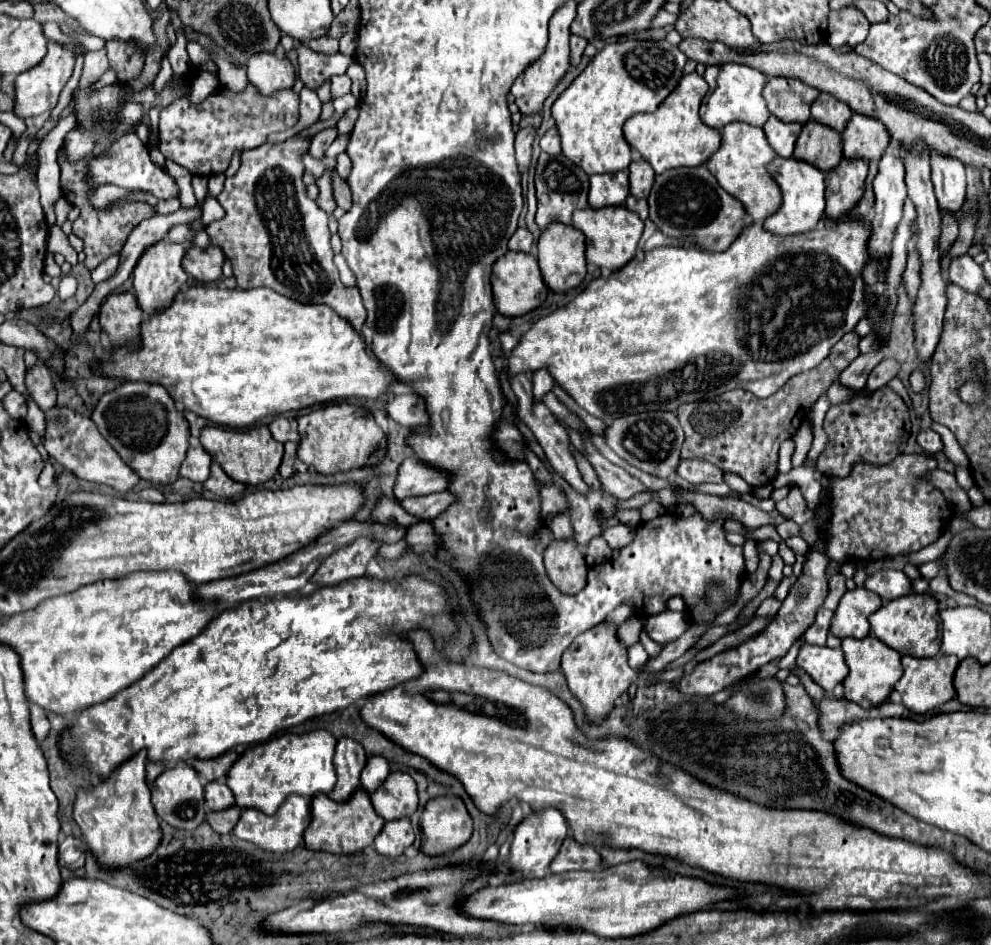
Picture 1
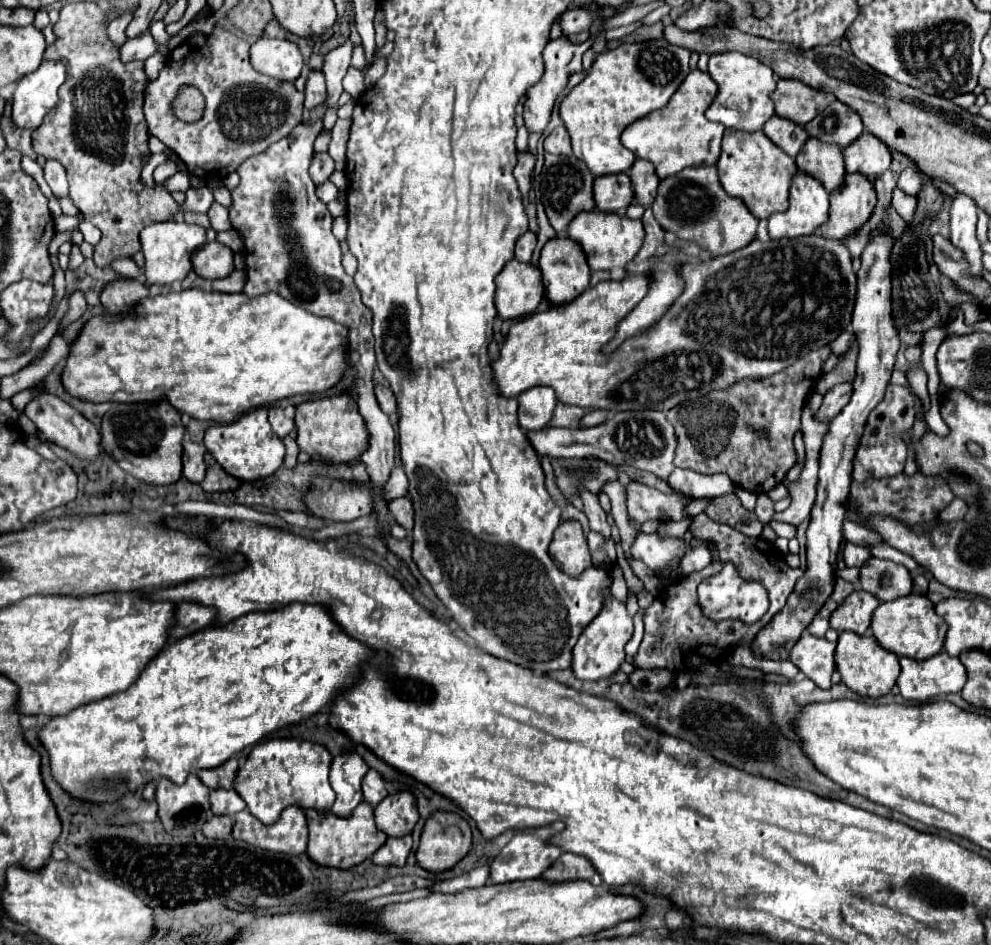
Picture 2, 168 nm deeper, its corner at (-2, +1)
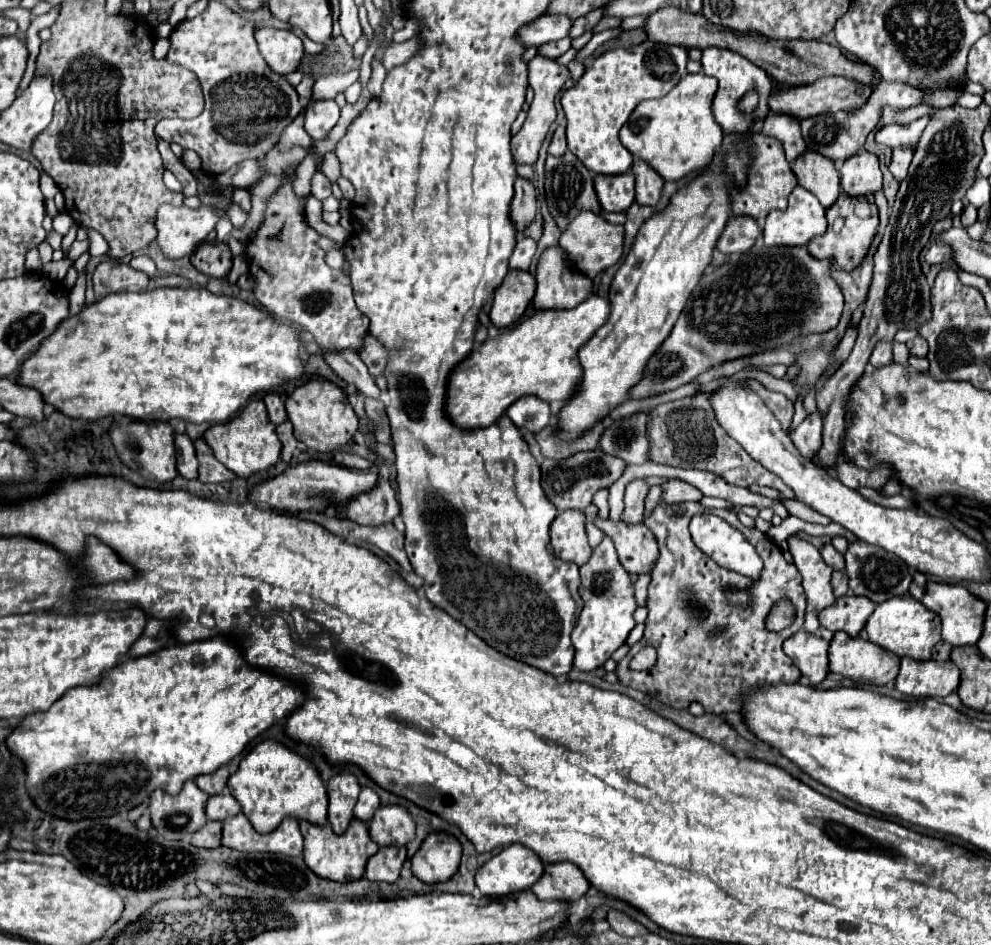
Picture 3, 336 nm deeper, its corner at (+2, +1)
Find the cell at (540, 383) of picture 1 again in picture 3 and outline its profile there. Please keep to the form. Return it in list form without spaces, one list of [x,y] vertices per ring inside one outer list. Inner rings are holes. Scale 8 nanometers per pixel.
[[[523,396],[517,402],[513,402],[507,408],[507,416],[513,420],[513,424],[519,430],[539,432],[551,422],[551,410],[549,402],[537,398],[537,396]]]

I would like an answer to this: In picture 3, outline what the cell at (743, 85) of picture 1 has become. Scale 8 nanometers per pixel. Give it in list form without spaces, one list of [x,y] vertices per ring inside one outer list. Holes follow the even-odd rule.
[[[709,48],[703,52],[703,58],[701,58],[701,64],[703,64],[703,72],[709,74],[709,76],[715,76],[719,80],[719,90],[713,98],[713,116],[717,120],[717,124],[725,130],[725,132],[747,132],[749,128],[753,128],[757,122],[763,122],[763,118],[769,114],[769,106],[767,106],[767,98],[769,98],[769,92],[773,88],[773,82],[771,78],[767,76],[765,70],[761,70],[759,66],[755,66],[753,62],[749,62],[747,58],[743,58],[741,54],[737,52],[731,52],[731,50],[721,50],[721,48]],[[749,92],[757,92],[759,94],[759,104],[757,108],[753,110],[751,116],[745,116],[739,112],[739,102],[741,98]]]

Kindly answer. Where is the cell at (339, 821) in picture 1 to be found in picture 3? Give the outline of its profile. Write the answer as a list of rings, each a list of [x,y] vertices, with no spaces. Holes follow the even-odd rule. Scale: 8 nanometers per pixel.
[[[353,818],[349,828],[343,834],[335,834],[329,824],[325,826],[315,826],[307,820],[301,822],[301,834],[305,838],[305,864],[321,878],[329,880],[357,880],[365,872],[365,864],[373,852],[379,850],[377,842],[371,840],[367,822],[361,822],[359,818]]]

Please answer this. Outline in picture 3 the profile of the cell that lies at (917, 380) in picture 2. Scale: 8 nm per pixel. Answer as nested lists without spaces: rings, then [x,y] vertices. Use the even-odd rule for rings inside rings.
[[[893,342],[893,362],[901,364],[901,366],[909,366],[909,350],[905,344],[899,344],[899,342]]]

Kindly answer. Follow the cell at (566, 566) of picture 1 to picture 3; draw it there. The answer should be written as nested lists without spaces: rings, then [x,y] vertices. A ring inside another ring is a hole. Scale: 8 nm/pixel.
[[[579,510],[559,512],[551,524],[551,546],[561,560],[583,566],[591,556],[585,534],[585,514]]]

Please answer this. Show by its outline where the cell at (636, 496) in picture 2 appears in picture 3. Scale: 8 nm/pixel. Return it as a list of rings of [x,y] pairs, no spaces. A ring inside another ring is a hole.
[[[657,502],[651,516],[647,516],[643,524],[655,534],[661,556],[651,572],[645,634],[635,646],[631,646],[629,654],[617,664],[615,670],[621,684],[641,690],[673,708],[687,708],[689,702],[695,700],[703,704],[705,712],[727,714],[743,710],[745,700],[741,698],[747,696],[747,690],[753,692],[761,686],[767,688],[775,684],[797,682],[801,672],[785,656],[781,644],[803,628],[805,594],[799,570],[785,562],[781,548],[767,534],[755,528],[745,528],[737,514],[731,510],[711,510],[697,502]],[[695,514],[715,514],[723,518],[729,526],[739,530],[761,556],[763,572],[761,578],[751,586],[753,602],[749,608],[741,610],[723,602],[721,588],[735,586],[735,576],[741,574],[721,568],[693,544],[689,534],[689,520]],[[781,600],[789,600],[793,604],[795,620],[789,628],[771,632],[767,630],[765,622],[773,606]],[[719,626],[725,628],[723,634],[709,638],[709,634]],[[643,646],[653,646],[657,650],[657,664],[647,672],[635,672],[629,668],[629,662]]]

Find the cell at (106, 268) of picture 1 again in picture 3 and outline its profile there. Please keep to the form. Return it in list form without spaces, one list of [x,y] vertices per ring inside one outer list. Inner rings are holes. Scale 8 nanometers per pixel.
[[[135,256],[135,258],[131,258],[129,266],[133,266],[135,270],[145,272],[149,278],[151,278],[151,276],[157,272],[157,270],[155,270],[155,262],[153,262],[149,256]]]

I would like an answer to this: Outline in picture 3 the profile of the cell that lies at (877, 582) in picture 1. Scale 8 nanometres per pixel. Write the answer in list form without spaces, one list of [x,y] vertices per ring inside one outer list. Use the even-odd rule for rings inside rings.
[[[865,542],[849,544],[849,548],[845,552],[845,562],[847,562],[845,574],[849,576],[851,592],[857,596],[867,596],[875,604],[881,604],[893,596],[907,594],[907,590],[909,590],[911,574],[907,570],[905,562],[901,562],[901,558],[897,558],[895,554],[881,550],[879,546],[869,546]]]

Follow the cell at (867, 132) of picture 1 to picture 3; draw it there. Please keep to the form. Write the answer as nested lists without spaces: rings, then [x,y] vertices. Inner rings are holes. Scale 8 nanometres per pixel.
[[[861,152],[841,164],[841,188],[851,196],[867,196],[881,190],[883,172],[873,152]]]

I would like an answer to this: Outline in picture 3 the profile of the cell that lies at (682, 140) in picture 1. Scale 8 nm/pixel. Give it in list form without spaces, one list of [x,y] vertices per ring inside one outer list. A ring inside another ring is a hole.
[[[699,72],[699,74],[685,74],[685,78],[681,78],[681,82],[663,98],[657,100],[647,100],[641,102],[633,114],[629,116],[629,120],[623,124],[619,138],[621,144],[635,156],[641,158],[645,162],[649,162],[649,166],[653,166],[653,170],[657,170],[657,174],[661,174],[661,178],[673,182],[673,180],[681,180],[685,178],[689,172],[705,168],[713,162],[713,156],[717,152],[717,148],[721,146],[723,140],[723,130],[721,126],[717,126],[713,114],[711,114],[711,102],[713,96],[717,92],[717,80]]]

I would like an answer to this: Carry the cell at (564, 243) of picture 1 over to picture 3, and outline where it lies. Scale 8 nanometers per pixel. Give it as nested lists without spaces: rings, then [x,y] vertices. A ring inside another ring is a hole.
[[[559,246],[547,248],[537,264],[537,292],[533,306],[537,310],[573,308],[593,294],[591,278],[569,266],[565,250]]]

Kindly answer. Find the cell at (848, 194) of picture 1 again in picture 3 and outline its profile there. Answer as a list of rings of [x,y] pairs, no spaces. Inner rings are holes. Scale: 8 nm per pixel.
[[[845,192],[839,194],[837,202],[833,206],[827,208],[827,232],[823,236],[817,236],[813,238],[809,244],[807,244],[807,250],[809,254],[817,256],[817,258],[833,258],[835,264],[839,264],[841,268],[845,270],[853,270],[855,266],[859,266],[861,258],[865,256],[865,252],[869,250],[871,246],[871,240],[877,232],[877,224],[879,224],[879,218],[877,218],[877,206],[871,204],[871,216],[869,218],[859,218],[853,214],[853,208],[857,204],[859,198],[855,196],[849,196]]]

